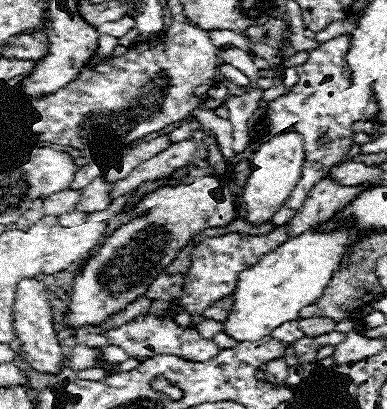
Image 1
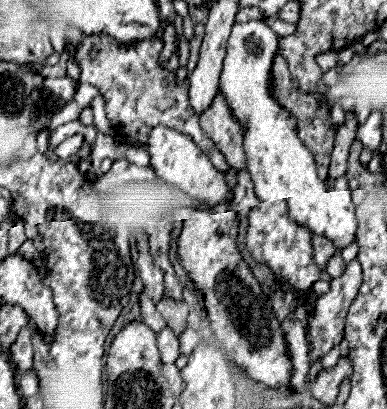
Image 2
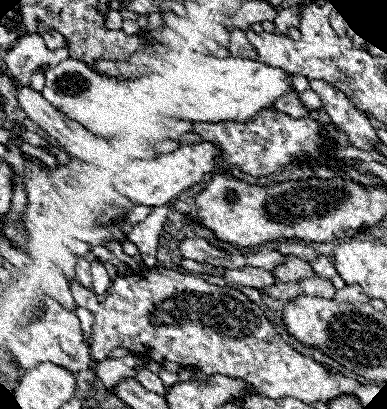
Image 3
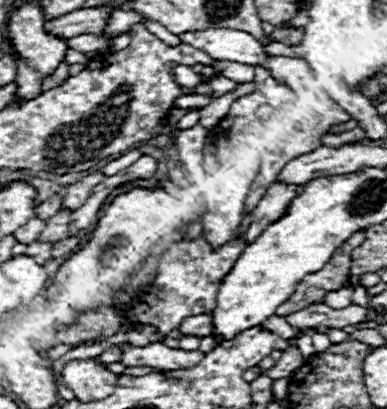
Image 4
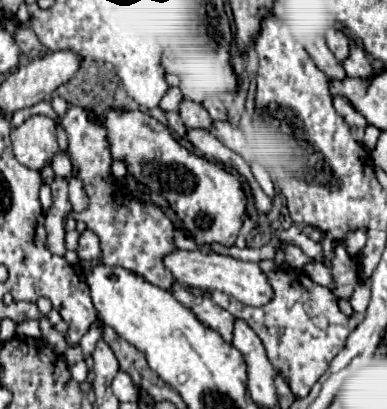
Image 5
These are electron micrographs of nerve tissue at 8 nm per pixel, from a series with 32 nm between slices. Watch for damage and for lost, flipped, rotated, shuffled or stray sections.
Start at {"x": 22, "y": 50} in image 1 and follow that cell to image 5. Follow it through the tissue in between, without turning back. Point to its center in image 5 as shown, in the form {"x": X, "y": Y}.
{"x": 356, "y": 64}

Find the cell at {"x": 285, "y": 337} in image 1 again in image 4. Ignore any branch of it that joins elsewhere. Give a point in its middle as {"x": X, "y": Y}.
{"x": 277, "y": 326}

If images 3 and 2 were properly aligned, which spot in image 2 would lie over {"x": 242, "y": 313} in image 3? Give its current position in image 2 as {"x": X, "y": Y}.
{"x": 116, "y": 289}

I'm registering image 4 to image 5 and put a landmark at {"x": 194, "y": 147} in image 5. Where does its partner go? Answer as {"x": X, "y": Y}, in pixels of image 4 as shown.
{"x": 84, "y": 233}

